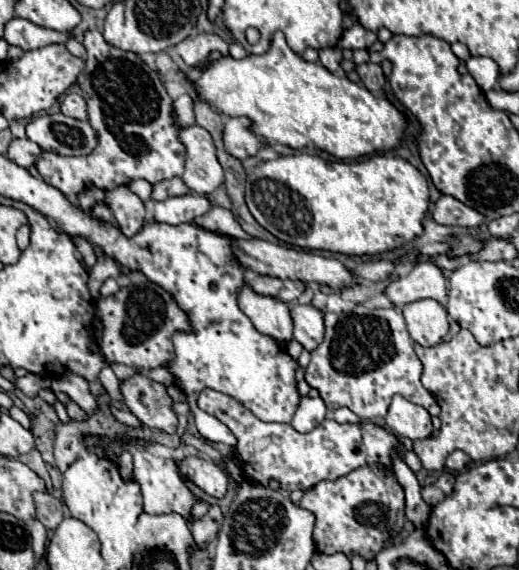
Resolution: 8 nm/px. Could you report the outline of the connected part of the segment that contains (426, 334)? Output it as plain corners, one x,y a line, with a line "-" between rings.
419,299
405,305
403,317
409,327
411,339
423,347
441,343
449,333
447,311
435,299

